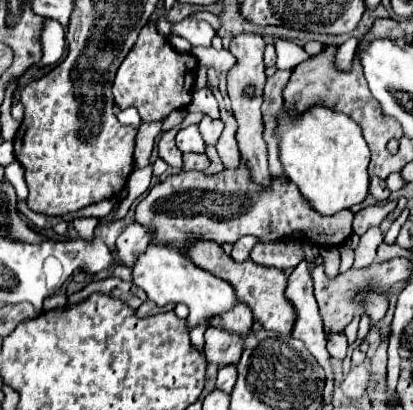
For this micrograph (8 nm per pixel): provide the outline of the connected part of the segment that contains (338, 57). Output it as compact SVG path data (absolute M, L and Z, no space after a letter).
M350 38L346 44L336 48L334 54L334 68L340 72L348 72L352 68L352 60L354 60L354 52L356 52L356 38Z

